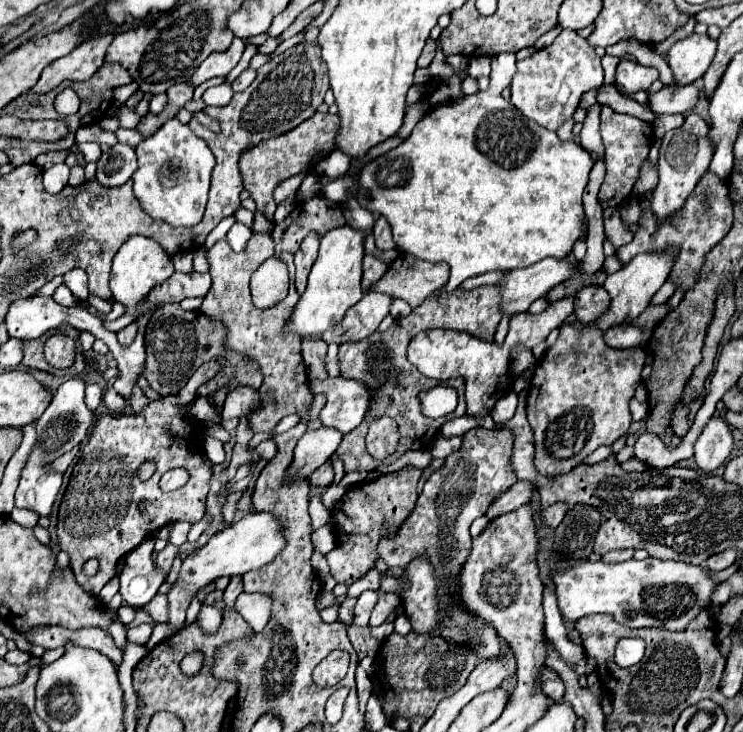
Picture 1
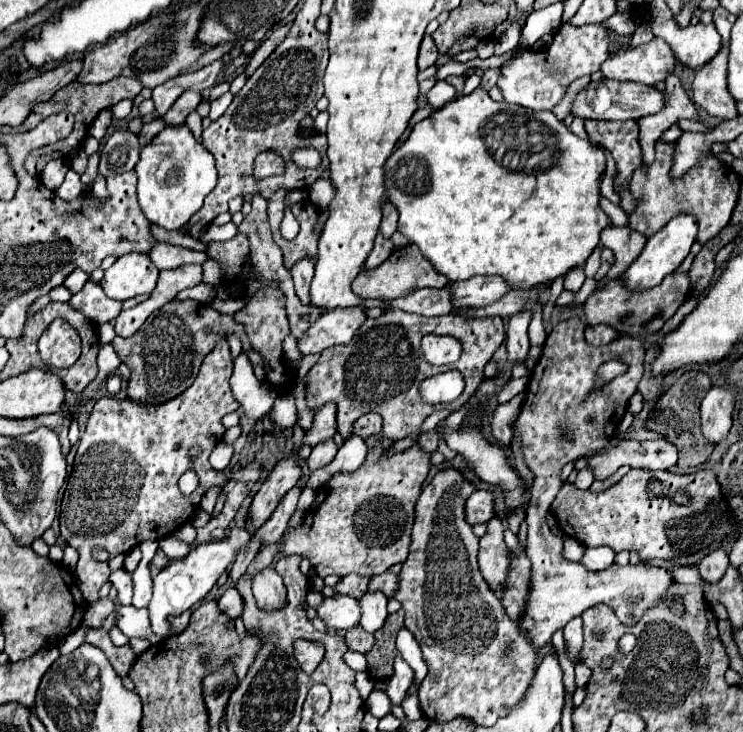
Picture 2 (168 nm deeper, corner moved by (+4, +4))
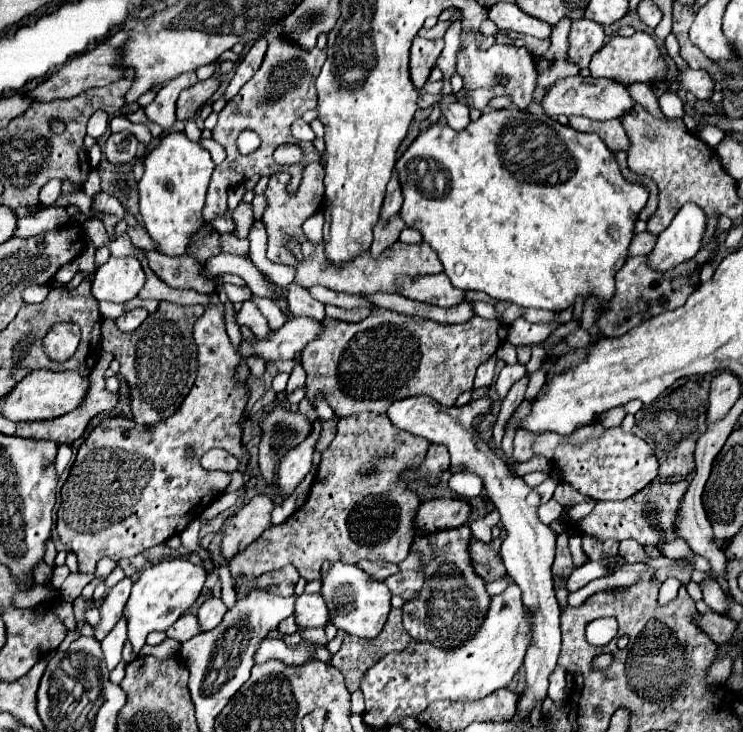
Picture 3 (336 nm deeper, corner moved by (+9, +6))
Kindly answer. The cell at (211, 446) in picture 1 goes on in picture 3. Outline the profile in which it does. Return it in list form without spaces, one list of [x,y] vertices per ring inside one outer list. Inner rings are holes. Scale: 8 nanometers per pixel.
[[[210,449],[208,453],[202,455],[200,465],[206,471],[226,471],[226,473],[238,471],[238,459],[226,453],[224,449]]]

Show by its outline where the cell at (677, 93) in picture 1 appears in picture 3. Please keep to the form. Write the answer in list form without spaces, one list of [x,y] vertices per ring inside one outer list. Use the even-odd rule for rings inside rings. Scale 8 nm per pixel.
[[[566,77],[558,79],[542,99],[542,111],[550,117],[558,115],[580,115],[596,121],[608,121],[608,119],[618,119],[622,117],[628,109],[632,109],[634,101],[626,89],[624,83],[612,81],[612,79],[594,79],[594,77]]]

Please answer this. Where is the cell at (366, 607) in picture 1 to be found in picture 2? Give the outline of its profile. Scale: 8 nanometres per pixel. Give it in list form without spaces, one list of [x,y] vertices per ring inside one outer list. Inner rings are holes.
[[[337,595],[337,597],[325,597],[325,603],[317,609],[319,619],[331,629],[351,629],[359,625],[361,619],[361,607],[359,599]]]

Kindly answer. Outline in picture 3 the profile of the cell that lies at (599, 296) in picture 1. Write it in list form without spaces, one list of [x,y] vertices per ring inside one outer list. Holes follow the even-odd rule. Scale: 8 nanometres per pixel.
[[[630,257],[624,267],[616,273],[616,297],[610,301],[610,309],[598,319],[598,327],[606,337],[622,337],[648,317],[660,315],[664,311],[680,307],[690,293],[694,293],[696,285],[700,285],[700,265],[690,259],[680,263],[666,273],[654,271],[648,265],[648,257]]]

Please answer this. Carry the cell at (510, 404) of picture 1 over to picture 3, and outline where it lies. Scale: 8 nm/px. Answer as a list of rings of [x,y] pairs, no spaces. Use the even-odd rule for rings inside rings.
[[[520,363],[506,365],[506,367],[500,371],[498,381],[496,381],[496,391],[498,391],[498,395],[504,399],[506,393],[510,391],[510,387],[512,387],[520,377],[524,377],[524,375],[526,375],[526,367],[524,367],[524,365],[520,365]]]

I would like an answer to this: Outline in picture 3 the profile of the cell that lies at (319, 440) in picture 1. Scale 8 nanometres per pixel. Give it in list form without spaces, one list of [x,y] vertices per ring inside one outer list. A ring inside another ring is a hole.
[[[256,495],[248,505],[244,505],[228,523],[222,543],[220,555],[230,561],[236,553],[244,551],[252,541],[260,537],[264,529],[270,527],[270,513],[274,505],[266,495]]]

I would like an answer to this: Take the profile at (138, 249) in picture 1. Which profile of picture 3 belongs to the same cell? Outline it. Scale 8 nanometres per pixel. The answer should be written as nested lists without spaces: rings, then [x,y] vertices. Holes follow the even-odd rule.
[[[110,257],[92,277],[92,295],[98,301],[126,303],[144,285],[144,271],[136,257]]]

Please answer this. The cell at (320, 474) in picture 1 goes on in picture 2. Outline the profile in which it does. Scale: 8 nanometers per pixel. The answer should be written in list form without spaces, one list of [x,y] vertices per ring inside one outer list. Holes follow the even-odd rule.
[[[327,439],[325,443],[319,443],[313,447],[309,459],[307,459],[307,467],[309,471],[317,471],[323,469],[325,465],[329,465],[337,455],[337,445],[333,439]]]

